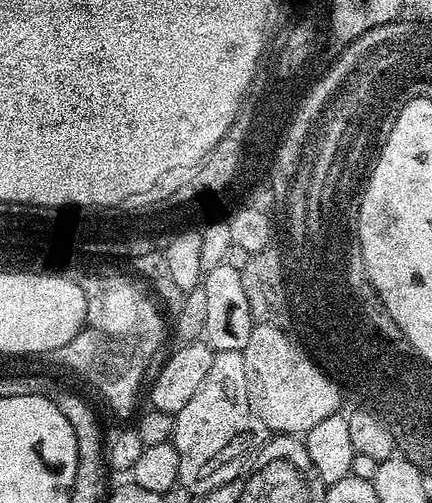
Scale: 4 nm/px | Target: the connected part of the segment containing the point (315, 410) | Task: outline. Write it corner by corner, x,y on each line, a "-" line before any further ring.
257,324
250,335
250,343
246,343
242,351
248,372
248,389
252,392
252,408
256,411
259,424
273,429
271,432
276,435
307,435
311,429
318,427
318,423
322,423
322,419
337,412
342,403
342,396
328,385
324,377
321,377
296,349
292,349
292,340
293,338
276,324

